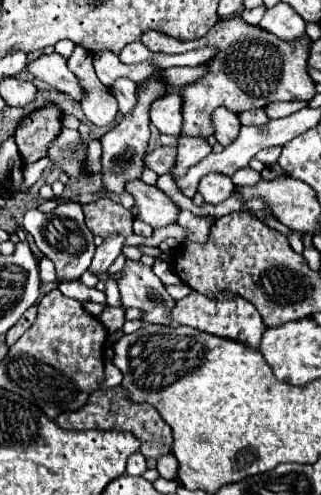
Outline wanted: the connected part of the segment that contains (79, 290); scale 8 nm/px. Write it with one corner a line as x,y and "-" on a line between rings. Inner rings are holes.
80,280
74,282
60,282
60,290
64,296
74,298
78,302
104,302
104,294
100,294
96,288
84,286

